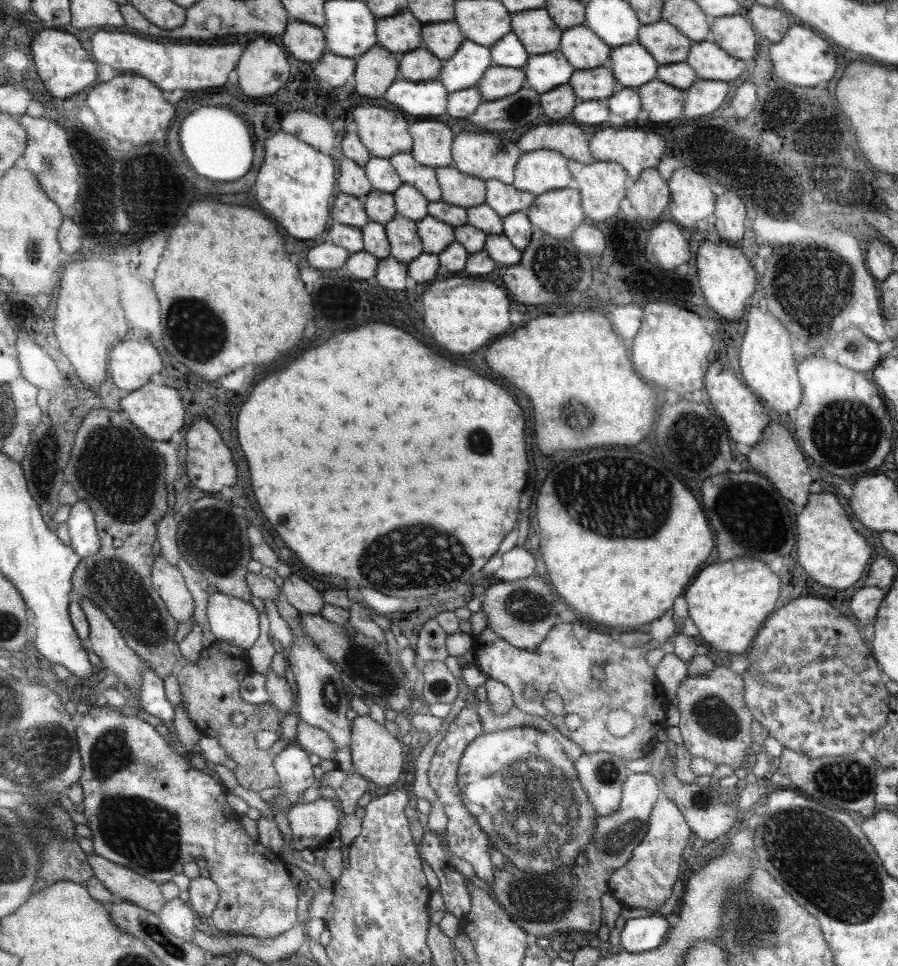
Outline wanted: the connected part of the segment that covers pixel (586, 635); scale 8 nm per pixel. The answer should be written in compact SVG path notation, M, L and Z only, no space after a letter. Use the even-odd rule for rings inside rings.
M560 622L555 624L554 628L548 632L543 641L533 650L527 651L526 649L515 648L513 645L507 644L497 634L491 632L489 628L481 630L477 636L472 636L472 649L473 650L473 665L483 671L485 676L496 680L497 682L505 685L511 692L511 699L513 700L512 706L518 708L525 714L532 714L544 718L551 723L553 728L556 728L565 738L577 743L583 753L592 752L605 752L607 754L615 755L623 762L629 760L637 760L643 758L653 748L655 740L655 732L664 728L665 730L665 710L667 710L667 702L663 698L663 692L658 680L653 676L653 668L645 662L645 654L649 650L659 649L661 643L655 640L649 640L644 644L635 646L635 648L626 648L619 641L615 642L605 634L597 634L591 632L587 628L583 628L581 624L569 624ZM598 666L603 670L605 677L603 679L593 679L591 669ZM525 686L531 686L539 692L539 699L535 701L525 701L523 699L523 690ZM548 692L555 692L563 700L562 713L560 715L552 715L543 706L540 698L543 698ZM611 710L625 710L629 714L635 716L635 728L631 734L623 736L623 738L615 738L615 740L607 740L607 730L603 726L603 714L611 712ZM567 714L577 714L580 718L580 726L577 729L569 730L565 725L565 716Z

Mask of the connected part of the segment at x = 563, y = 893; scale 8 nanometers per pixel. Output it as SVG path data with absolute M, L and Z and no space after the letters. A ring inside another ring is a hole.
M631 773L623 783L622 802L620 802L618 810L612 812L609 816L598 816L596 818L594 836L592 836L590 844L584 846L579 858L579 862L583 862L583 866L573 866L571 874L561 870L561 872L553 872L553 874L547 876L547 874L521 872L507 860L501 869L494 868L493 882L486 887L491 894L491 898L501 906L501 909L509 916L513 924L519 925L519 928L522 928L526 934L529 933L535 937L547 937L554 930L597 932L599 924L603 924L603 893L608 890L610 876L618 868L629 862L634 848L642 842L642 838L649 831L650 812L660 795L659 783L651 774Z

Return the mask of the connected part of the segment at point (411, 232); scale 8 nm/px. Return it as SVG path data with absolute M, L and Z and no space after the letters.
M395 215L384 224L384 231L389 243L390 255L401 264L408 265L419 253L422 244L415 232L415 222Z

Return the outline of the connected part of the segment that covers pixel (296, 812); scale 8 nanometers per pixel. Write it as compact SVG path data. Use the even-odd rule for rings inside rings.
M317 797L314 801L297 801L286 810L289 830L291 830L292 848L324 848L324 840L335 830L338 810L330 800Z

